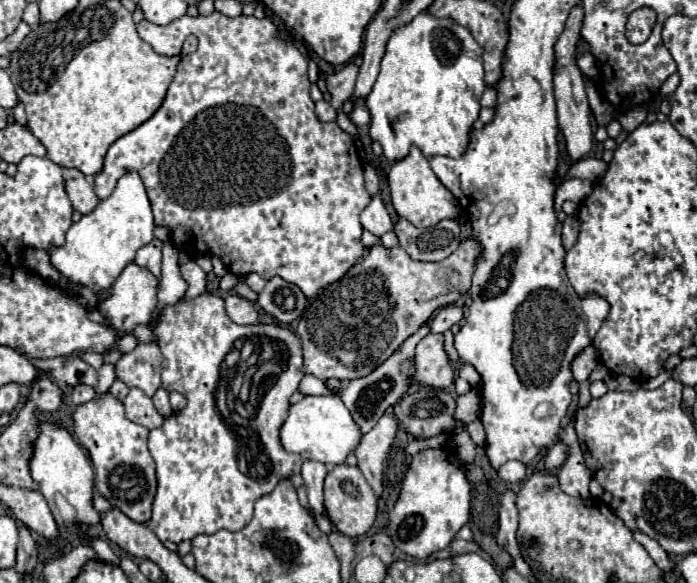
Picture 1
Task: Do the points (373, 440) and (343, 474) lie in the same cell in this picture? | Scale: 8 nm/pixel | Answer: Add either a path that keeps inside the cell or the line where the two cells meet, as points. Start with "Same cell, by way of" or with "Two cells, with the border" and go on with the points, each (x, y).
Two cells, with the border (356, 465), (368, 480), (377, 498), (380, 499)

